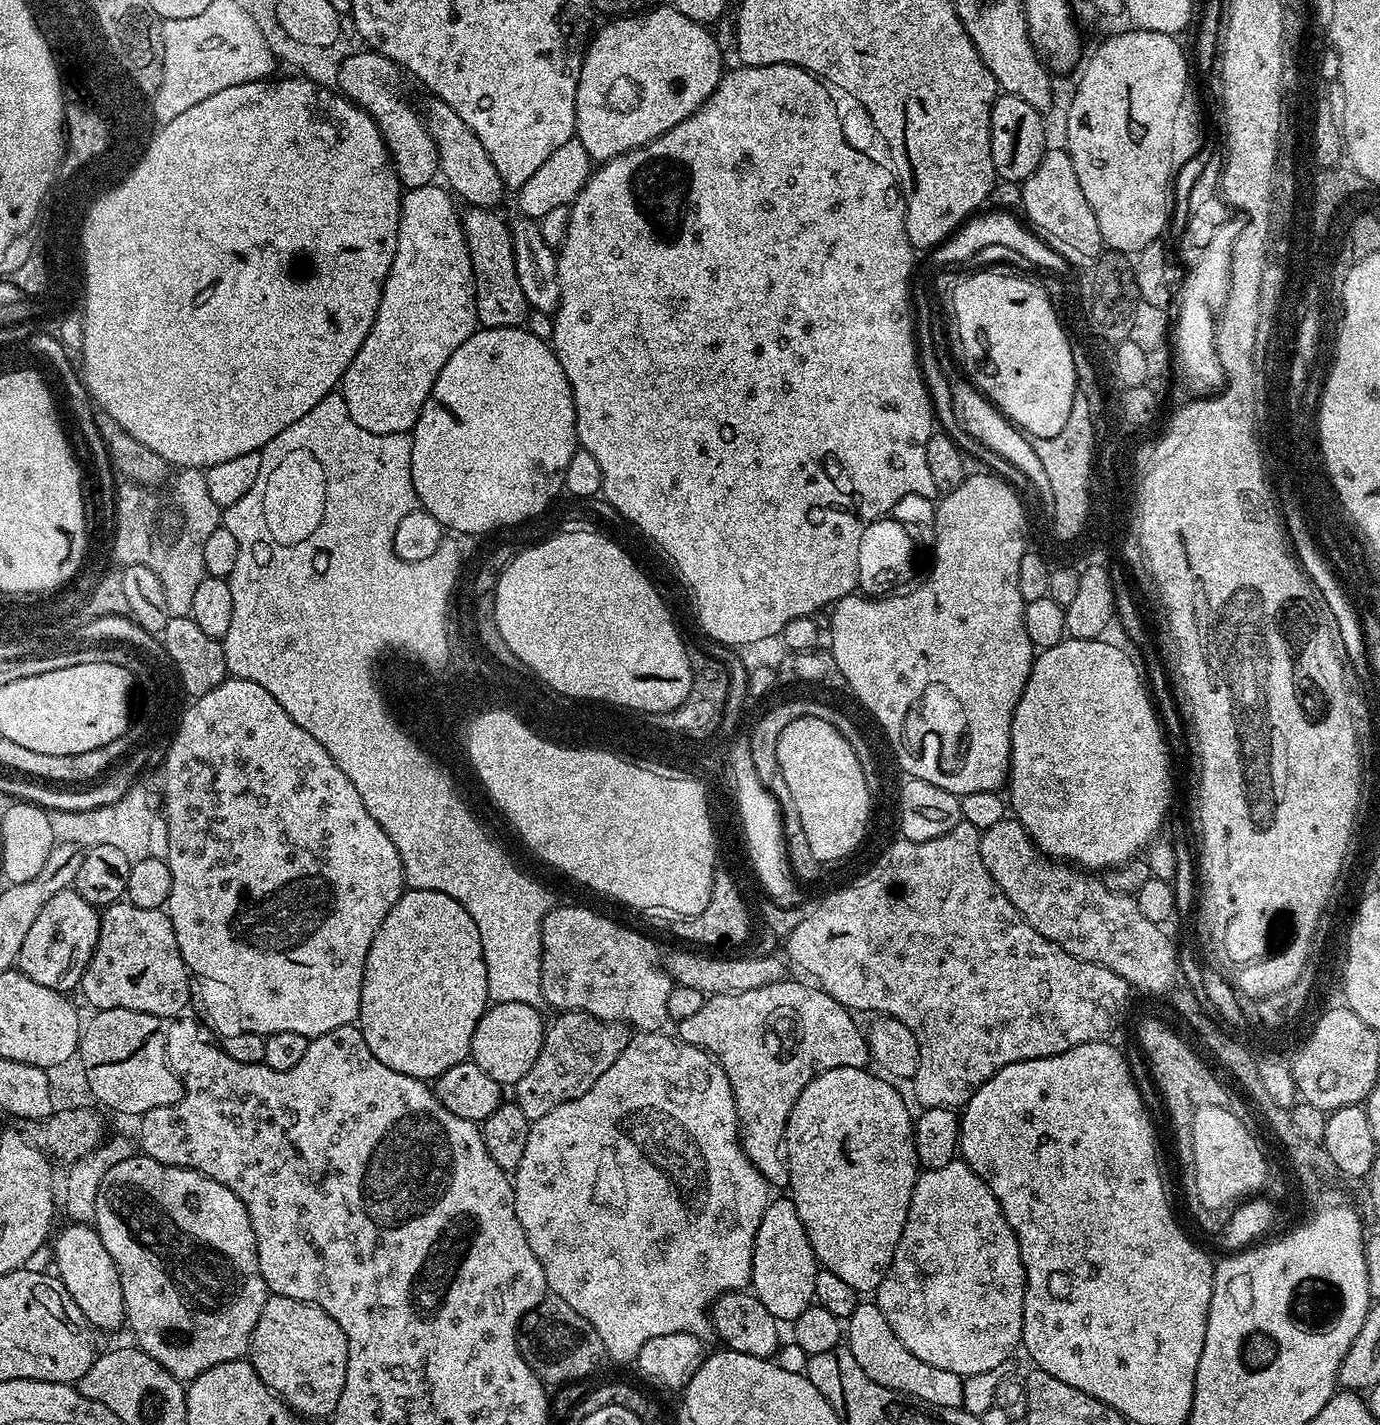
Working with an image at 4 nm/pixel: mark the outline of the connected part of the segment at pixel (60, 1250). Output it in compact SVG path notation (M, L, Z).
M91 1223L66 1224L54 1236L54 1260L59 1267L60 1281L64 1283L70 1298L74 1298L78 1310L82 1310L93 1329L113 1330L119 1324L123 1325L126 1317L122 1282L118 1278L118 1266L114 1266L114 1258L110 1258L110 1250L102 1246L102 1238Z

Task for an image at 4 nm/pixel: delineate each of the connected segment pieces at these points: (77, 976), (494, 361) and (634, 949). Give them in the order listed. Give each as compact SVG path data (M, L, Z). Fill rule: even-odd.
M72 888L62 890L38 910L38 918L34 918L34 926L30 926L30 931L26 933L26 942L22 942L20 959L18 961L19 971L25 972L38 986L50 986L55 992L71 993L71 988L75 989L84 976L86 966L96 949L98 934L100 933L100 912L97 905L86 902L82 894L78 894Z
M480 326L470 338L466 338L466 342L462 342L462 346L458 346L458 350L454 350L454 354L450 354L450 362L446 362L446 366L442 366L442 374L438 374L438 382L434 382L434 386L422 406L422 414L410 435L412 438L410 474L419 507L423 508L425 512L434 514L434 518L438 518L438 522L449 533L465 532L466 535L476 538L480 536L480 531L484 527L519 521L521 517L529 516L543 507L543 500L548 500L551 492L562 492L558 488L558 483L566 462L566 454L574 454L578 447L572 387L555 352L552 351L549 341L534 338L534 334L524 326L515 328Z
M553 907L542 922L542 994L547 1007L560 1012L585 1012L599 1020L618 1020L642 1032L663 1029L669 1023L666 1001L674 981L660 969L660 952L652 940L647 940L632 928L623 928L608 916L599 916L592 908Z

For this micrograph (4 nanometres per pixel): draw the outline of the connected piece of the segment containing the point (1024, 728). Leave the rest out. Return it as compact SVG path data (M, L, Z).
M1065 638L1053 648L1043 649L1033 659L1032 673L1022 690L1022 698L1014 710L1012 719L1012 769L1008 771L1006 796L1015 819L1030 834L1036 847L1054 860L1079 866L1084 870L1103 870L1113 868L1127 860L1139 857L1157 839L1160 827L1164 824L1164 815L1172 804L1172 764L1168 761L1166 733L1161 725L1154 701L1146 687L1145 677L1136 669L1136 664L1116 644L1107 644L1107 639L1074 640Z

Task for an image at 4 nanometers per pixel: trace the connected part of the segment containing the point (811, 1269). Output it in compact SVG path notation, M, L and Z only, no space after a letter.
M790 1198L773 1199L758 1226L752 1247L751 1291L770 1310L777 1322L794 1322L798 1314L814 1303L814 1278L818 1261L810 1246L810 1238L798 1218L798 1210Z

